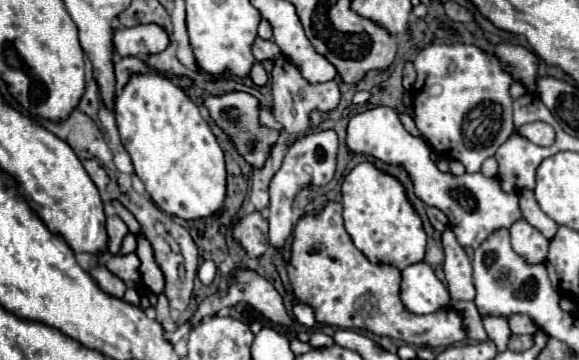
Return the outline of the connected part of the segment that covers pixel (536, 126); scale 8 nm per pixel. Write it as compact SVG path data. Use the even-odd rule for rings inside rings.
M530 123L520 127L520 135L528 137L540 147L550 147L554 143L554 129L548 123Z

